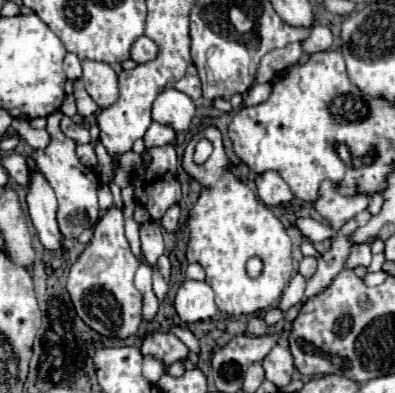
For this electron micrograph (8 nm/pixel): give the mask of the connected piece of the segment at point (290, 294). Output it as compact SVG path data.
M295 273L293 279L291 279L291 283L287 285L283 297L281 297L279 307L283 311L287 311L291 305L295 305L295 303L299 303L303 299L303 291L305 291L305 277L301 273Z

